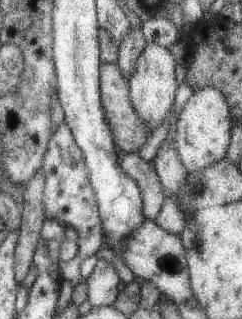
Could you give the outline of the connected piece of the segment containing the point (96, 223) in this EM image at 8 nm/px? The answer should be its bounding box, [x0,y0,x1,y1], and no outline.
[40,120,105,285]

